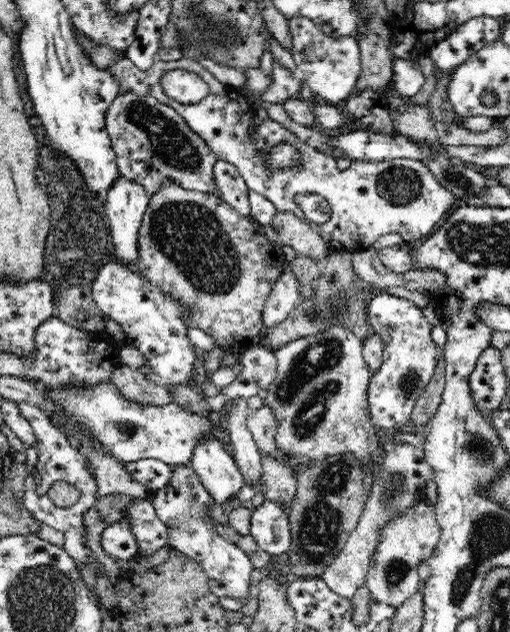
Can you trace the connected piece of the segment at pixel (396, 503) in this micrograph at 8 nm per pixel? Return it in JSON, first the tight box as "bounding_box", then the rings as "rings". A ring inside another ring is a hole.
{"bounding_box":[319,442,434,600],"rings":[[[401,442],[389,448],[388,454],[384,456],[384,463],[381,464],[381,472],[373,477],[371,494],[365,502],[357,527],[349,534],[341,552],[319,576],[335,594],[350,600],[357,589],[366,584],[369,556],[377,549],[382,525],[398,514],[405,513],[411,506],[417,505],[427,482],[433,480],[434,473],[424,457],[422,445],[413,446],[412,443]]]}

